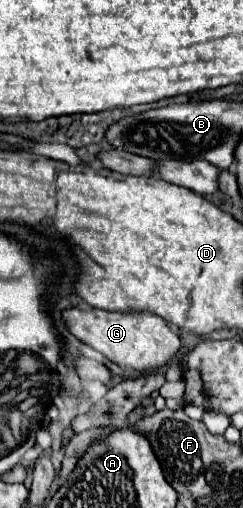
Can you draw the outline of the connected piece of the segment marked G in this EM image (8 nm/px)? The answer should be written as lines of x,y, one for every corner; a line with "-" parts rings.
68,308
62,310
62,320
80,342
102,352
120,368
134,370
138,374
166,366
180,352
180,336
174,334
160,316
150,312
106,312
98,308

